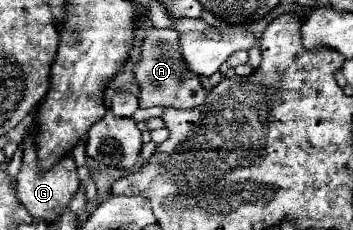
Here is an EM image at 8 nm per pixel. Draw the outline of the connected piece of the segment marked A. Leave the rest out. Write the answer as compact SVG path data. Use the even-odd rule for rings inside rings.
M149 27L141 47L141 59L135 65L135 81L139 85L139 107L177 107L191 109L205 101L207 91L201 87L199 77L191 77L187 69L183 69L183 57L179 57L179 33L173 29L157 29Z

